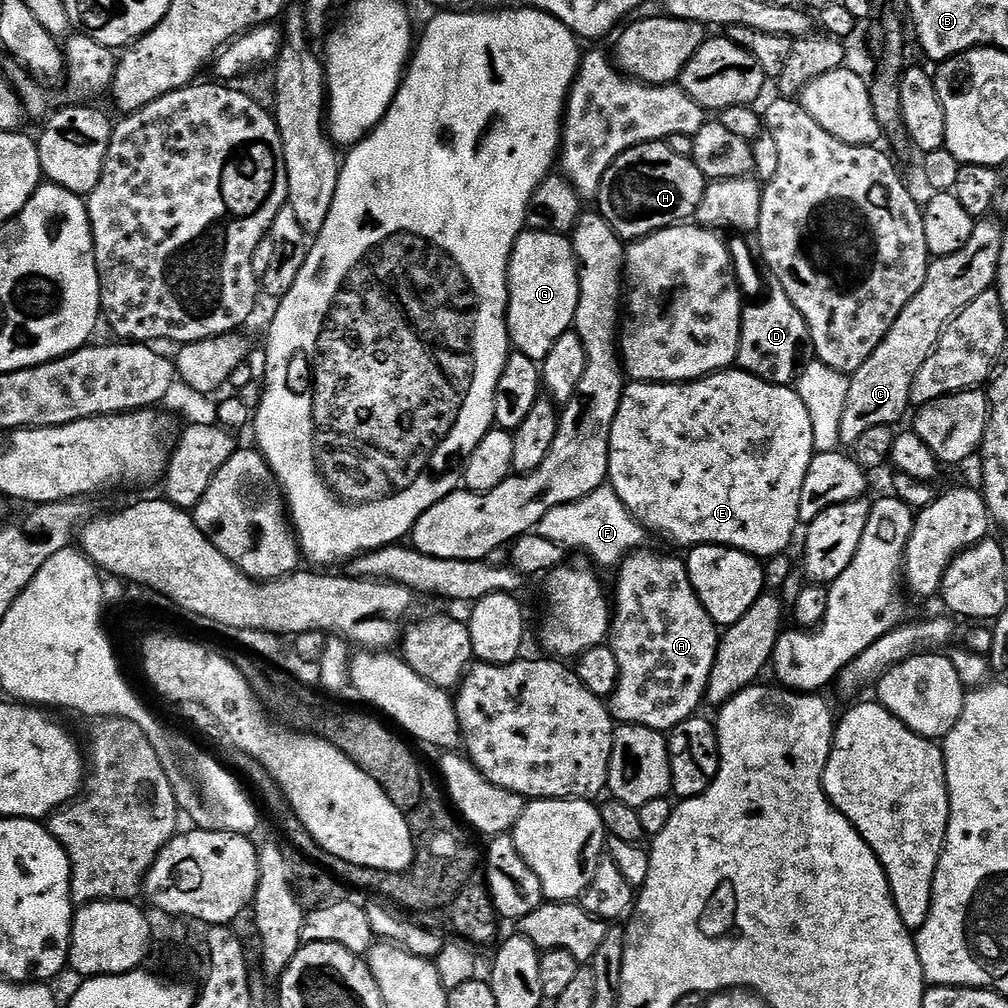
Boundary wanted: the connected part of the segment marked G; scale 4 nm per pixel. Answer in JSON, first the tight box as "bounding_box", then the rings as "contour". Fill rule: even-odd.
{"bounding_box":[508,232,580,362],"contour":[[[521,232],[508,259],[508,334],[515,351],[542,362],[554,342],[573,327],[580,297],[576,249],[568,236]]]}

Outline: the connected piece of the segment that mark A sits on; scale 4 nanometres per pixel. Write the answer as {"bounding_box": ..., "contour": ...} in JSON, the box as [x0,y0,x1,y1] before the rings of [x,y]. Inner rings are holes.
{"bounding_box":[610,550,721,733],"contour":[[[637,550],[629,552],[620,562],[616,576],[616,600],[614,596],[614,611],[610,616],[610,647],[614,650],[614,658],[618,662],[618,678],[616,679],[616,689],[612,691],[610,697],[610,711],[620,724],[637,724],[653,728],[655,732],[667,733],[674,726],[678,726],[686,718],[697,715],[696,708],[705,699],[708,690],[708,679],[712,673],[712,667],[716,661],[716,649],[720,646],[721,633],[718,625],[712,621],[710,614],[702,606],[698,594],[692,589],[692,583],[688,577],[688,565],[683,559],[676,556],[663,556],[660,552],[644,552]]]}

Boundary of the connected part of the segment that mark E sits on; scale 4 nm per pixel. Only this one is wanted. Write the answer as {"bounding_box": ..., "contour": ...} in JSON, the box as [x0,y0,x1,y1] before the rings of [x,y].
{"bounding_box":[607,370,814,558],"contour":[[[721,370],[702,380],[682,384],[632,382],[624,389],[624,397],[620,400],[618,414],[610,430],[607,483],[626,505],[629,514],[646,526],[649,533],[658,530],[678,544],[721,544],[724,548],[737,548],[739,552],[747,552],[750,556],[765,558],[764,556],[776,556],[779,552],[786,551],[792,535],[798,529],[798,498],[802,498],[802,482],[806,482],[806,470],[813,455],[814,426],[810,426],[810,414],[806,414],[806,406],[795,387],[767,384],[743,370]]]}

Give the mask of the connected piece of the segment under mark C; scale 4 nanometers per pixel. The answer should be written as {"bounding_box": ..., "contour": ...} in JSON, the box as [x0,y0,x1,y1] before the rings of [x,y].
{"bounding_box":[841,218,1005,446],"contour":[[[992,218],[981,219],[974,234],[970,234],[970,242],[966,242],[962,250],[929,263],[922,290],[906,302],[902,314],[898,314],[878,350],[874,350],[874,354],[870,354],[870,358],[866,358],[866,362],[851,373],[846,410],[842,410],[841,445],[850,446],[858,442],[863,431],[874,426],[899,425],[899,420],[907,414],[912,404],[914,378],[918,370],[922,370],[922,362],[930,358],[942,330],[966,305],[974,302],[978,294],[989,291],[995,285],[998,254],[1005,235],[1005,229],[1000,229]]]}

